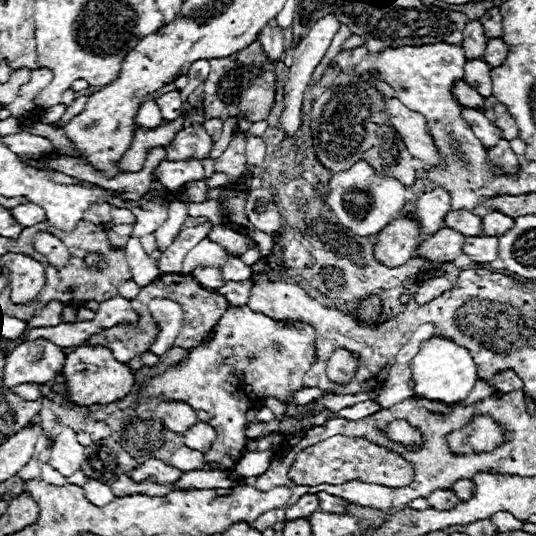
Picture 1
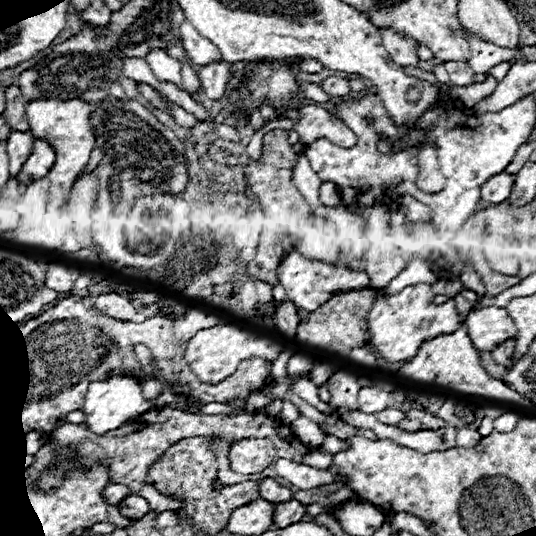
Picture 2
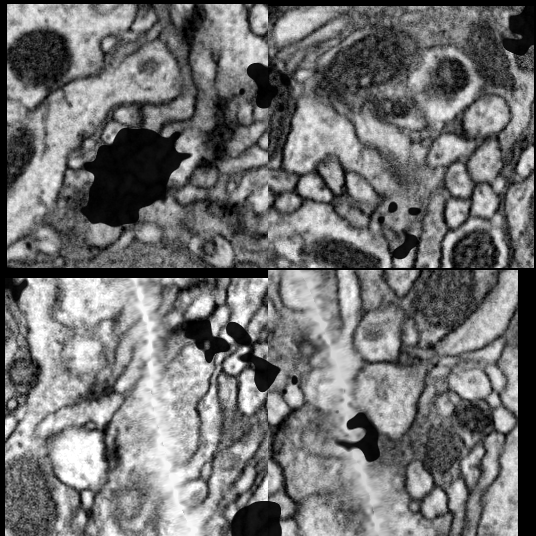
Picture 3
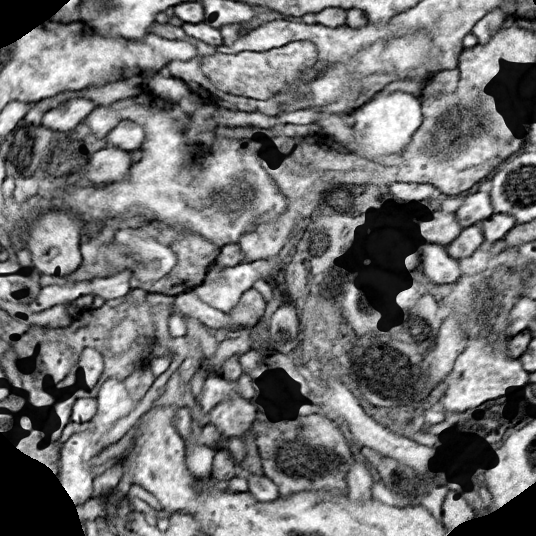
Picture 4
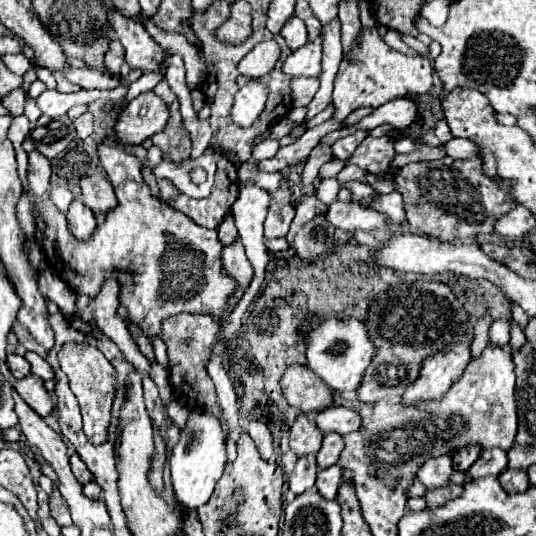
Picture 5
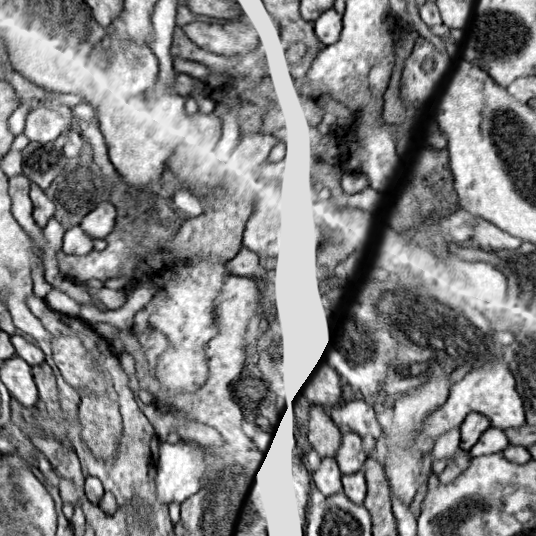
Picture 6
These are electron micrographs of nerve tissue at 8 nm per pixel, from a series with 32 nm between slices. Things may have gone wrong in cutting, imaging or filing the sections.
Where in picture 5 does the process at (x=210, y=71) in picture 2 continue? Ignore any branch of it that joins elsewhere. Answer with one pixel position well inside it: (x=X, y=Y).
(x=519, y=223)

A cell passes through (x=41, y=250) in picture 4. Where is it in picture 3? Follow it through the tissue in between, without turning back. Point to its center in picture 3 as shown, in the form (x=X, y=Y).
(x=388, y=393)

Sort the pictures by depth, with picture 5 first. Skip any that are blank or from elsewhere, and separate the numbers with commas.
5, 4, 1, 3, 6, 2

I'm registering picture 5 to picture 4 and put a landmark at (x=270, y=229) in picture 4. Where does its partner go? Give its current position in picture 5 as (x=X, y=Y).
(x=228, y=282)

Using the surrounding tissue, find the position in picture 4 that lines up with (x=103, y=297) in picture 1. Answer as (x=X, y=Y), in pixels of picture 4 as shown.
(x=110, y=304)

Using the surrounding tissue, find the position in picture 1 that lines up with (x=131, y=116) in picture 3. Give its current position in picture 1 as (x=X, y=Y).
(x=149, y=117)

